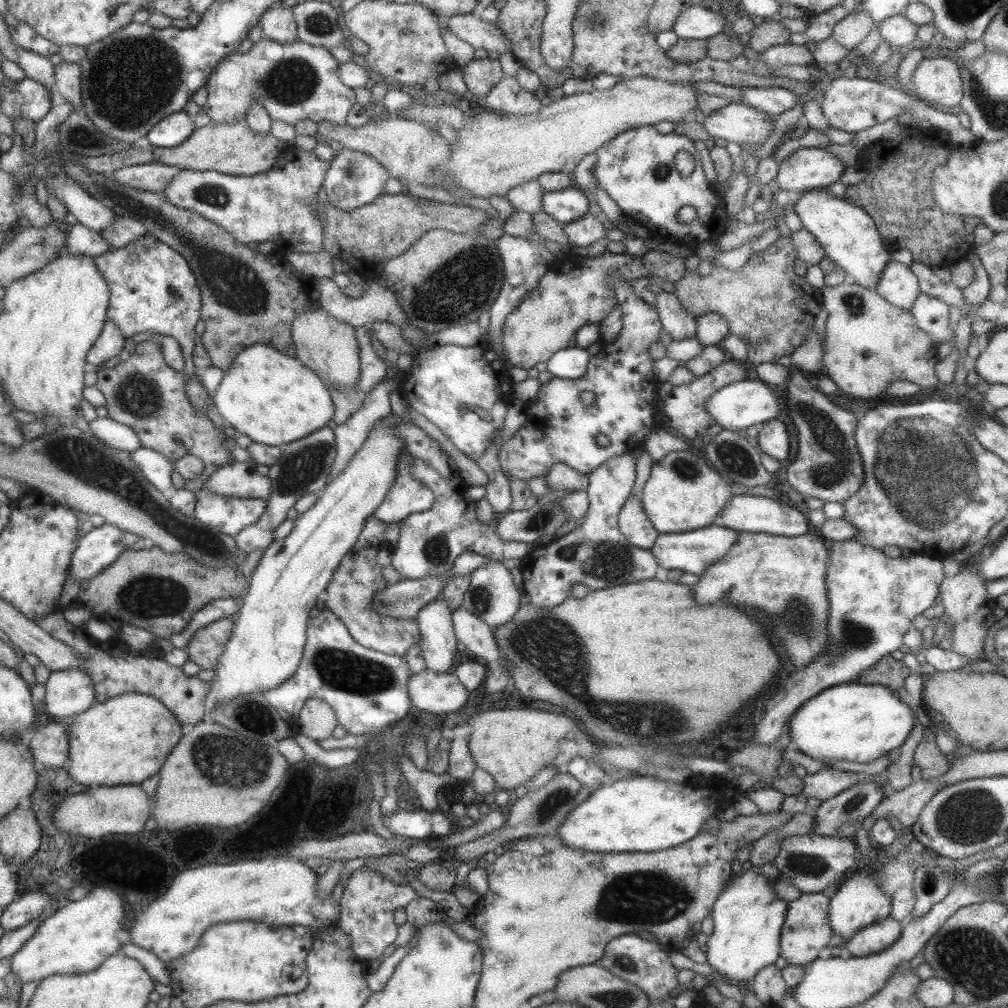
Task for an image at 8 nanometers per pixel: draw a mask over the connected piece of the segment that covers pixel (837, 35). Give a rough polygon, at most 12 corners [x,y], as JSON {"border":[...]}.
{"border":[[855,10],[835,23],[830,37],[850,50],[873,20]]}

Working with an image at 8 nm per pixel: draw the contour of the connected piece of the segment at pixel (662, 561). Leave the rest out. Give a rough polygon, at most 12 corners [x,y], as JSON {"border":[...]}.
{"border":[[709,525],[658,533],[658,566],[695,575],[725,556],[737,531]]}

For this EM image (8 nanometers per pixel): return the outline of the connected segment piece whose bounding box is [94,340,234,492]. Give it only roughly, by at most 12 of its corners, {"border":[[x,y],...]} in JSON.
{"border":[[146,340],[94,388],[107,417],[141,447],[204,469],[175,489],[196,492],[234,461],[223,431],[187,401],[186,378]]}

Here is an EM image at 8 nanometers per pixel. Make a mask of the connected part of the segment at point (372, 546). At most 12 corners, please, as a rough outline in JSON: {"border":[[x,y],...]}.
{"border":[[367,516],[339,560],[324,608],[360,646],[404,657],[416,621],[370,608],[387,586],[375,560],[387,523]]}

